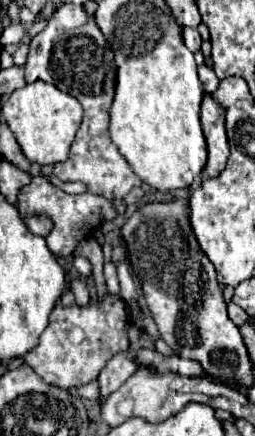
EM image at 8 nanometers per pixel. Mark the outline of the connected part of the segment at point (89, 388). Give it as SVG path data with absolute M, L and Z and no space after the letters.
M93 380L93 382L89 382L89 384L81 386L81 388L77 388L77 394L79 394L81 398L99 400L99 382L97 382L97 380Z

